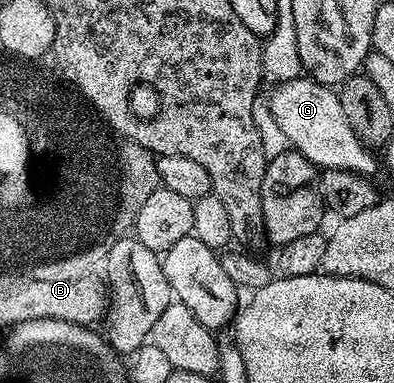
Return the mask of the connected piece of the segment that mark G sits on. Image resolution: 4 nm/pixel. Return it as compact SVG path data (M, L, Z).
M302 75L294 81L280 82L274 89L277 90L267 104L277 120L276 128L281 129L292 148L321 169L346 169L373 175L377 169L374 150L357 136L347 115L343 115L340 96L330 86Z

